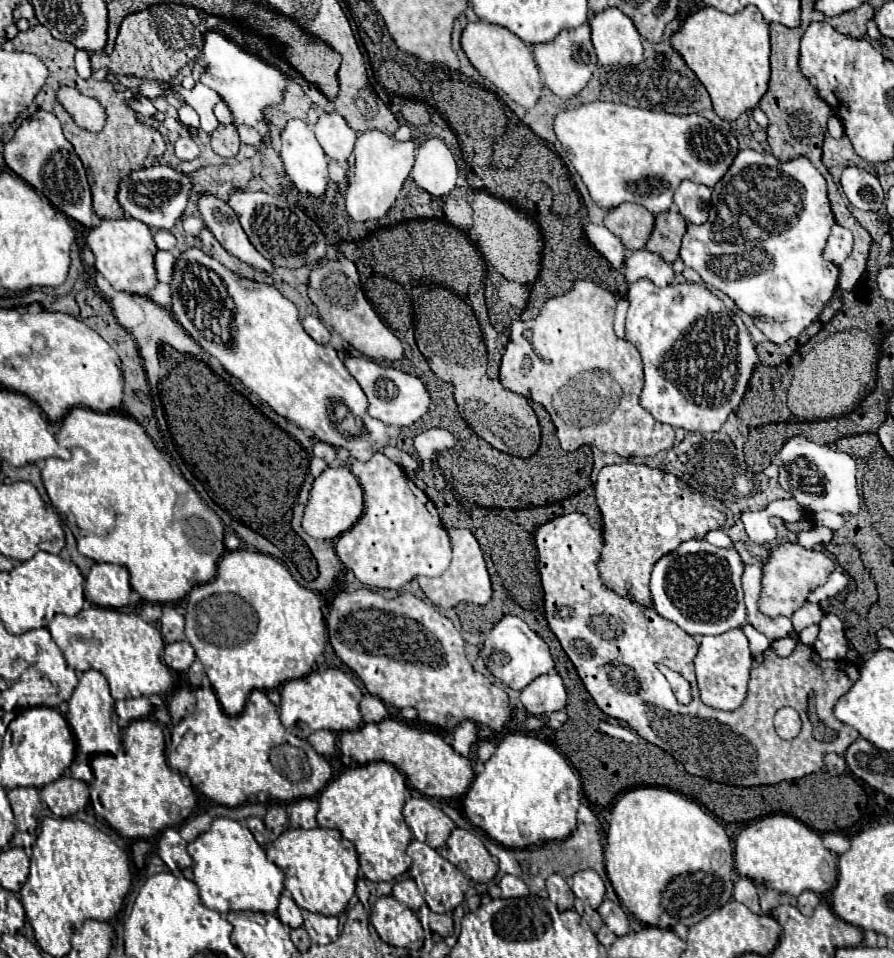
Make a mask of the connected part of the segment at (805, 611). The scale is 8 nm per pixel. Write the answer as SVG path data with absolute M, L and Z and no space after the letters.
M804 603L802 609L794 611L790 619L792 619L794 627L796 627L798 631L802 631L804 627L818 623L822 617L824 617L824 613L822 613L822 609L820 609L818 605L814 605L814 603Z

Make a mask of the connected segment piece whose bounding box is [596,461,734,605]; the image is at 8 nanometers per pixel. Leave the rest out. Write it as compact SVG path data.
M630 461L608 465L598 473L596 499L604 519L606 541L598 563L600 577L618 595L628 595L640 605L652 605L648 581L654 563L662 555L674 551L682 541L704 539L708 531L734 523L734 515L720 501L692 491L678 477L662 469L650 469Z

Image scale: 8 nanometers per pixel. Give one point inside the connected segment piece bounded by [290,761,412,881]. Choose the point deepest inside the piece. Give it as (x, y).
(365, 803)

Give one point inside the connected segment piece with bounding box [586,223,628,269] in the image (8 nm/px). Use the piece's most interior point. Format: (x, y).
(602, 240)

